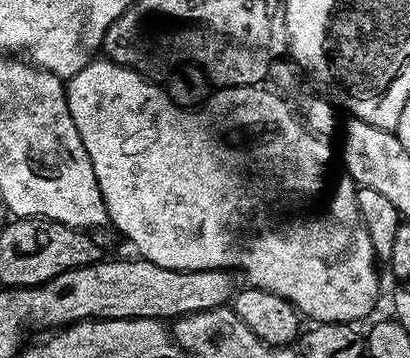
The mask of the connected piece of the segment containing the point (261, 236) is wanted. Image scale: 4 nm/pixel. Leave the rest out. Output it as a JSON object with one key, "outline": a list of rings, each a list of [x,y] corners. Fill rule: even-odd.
{"outline":[[[95,59],[90,62],[88,67],[84,67],[84,71],[80,71],[77,75],[69,78],[66,85],[66,102],[68,103],[68,111],[72,115],[72,123],[76,123],[76,131],[80,131],[80,139],[84,143],[84,151],[88,151],[88,159],[92,159],[92,171],[96,171],[96,183],[100,187],[100,195],[104,199],[104,207],[106,208],[106,215],[109,224],[115,225],[132,244],[138,248],[137,256],[144,261],[151,261],[160,267],[168,267],[169,269],[183,269],[184,271],[204,271],[205,269],[225,269],[227,271],[235,271],[239,269],[240,272],[246,273],[246,277],[251,286],[256,289],[263,289],[270,291],[272,295],[278,295],[285,299],[288,303],[292,303],[294,308],[298,310],[303,318],[311,317],[309,320],[314,323],[358,323],[361,317],[366,317],[374,309],[374,304],[378,301],[378,269],[376,258],[374,256],[374,248],[372,247],[372,239],[368,235],[368,231],[362,222],[362,216],[358,210],[358,189],[349,177],[339,176],[339,181],[334,181],[334,165],[330,160],[335,160],[336,153],[333,148],[330,149],[325,140],[314,136],[309,132],[300,120],[299,114],[294,113],[281,101],[277,92],[271,91],[266,87],[255,87],[253,85],[245,85],[239,89],[223,88],[221,91],[215,92],[201,107],[190,109],[182,109],[178,105],[173,105],[170,102],[170,97],[166,93],[165,88],[153,85],[153,80],[147,79],[143,74],[139,73],[137,69],[126,68],[122,65],[116,64],[114,61],[107,59]]]}

